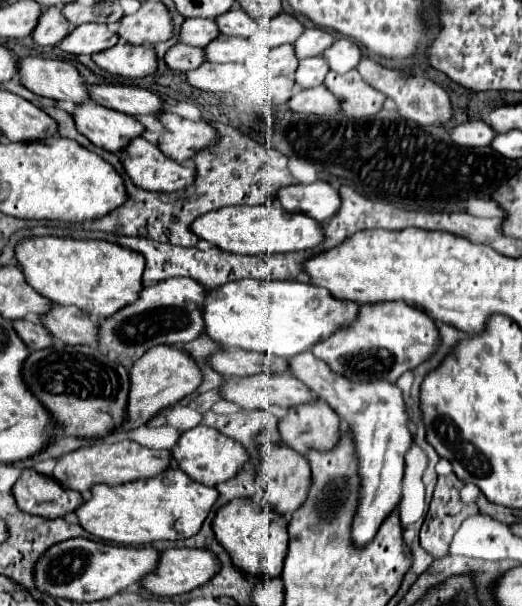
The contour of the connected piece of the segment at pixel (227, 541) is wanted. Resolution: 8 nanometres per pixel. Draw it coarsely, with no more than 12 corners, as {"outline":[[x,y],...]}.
{"outline":[[235,499],[213,519],[219,545],[247,577],[279,577],[287,523]]}

